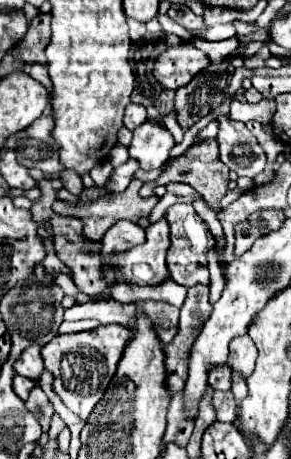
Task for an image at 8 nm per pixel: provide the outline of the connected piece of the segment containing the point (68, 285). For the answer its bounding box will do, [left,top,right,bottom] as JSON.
[54,274,105,303]

